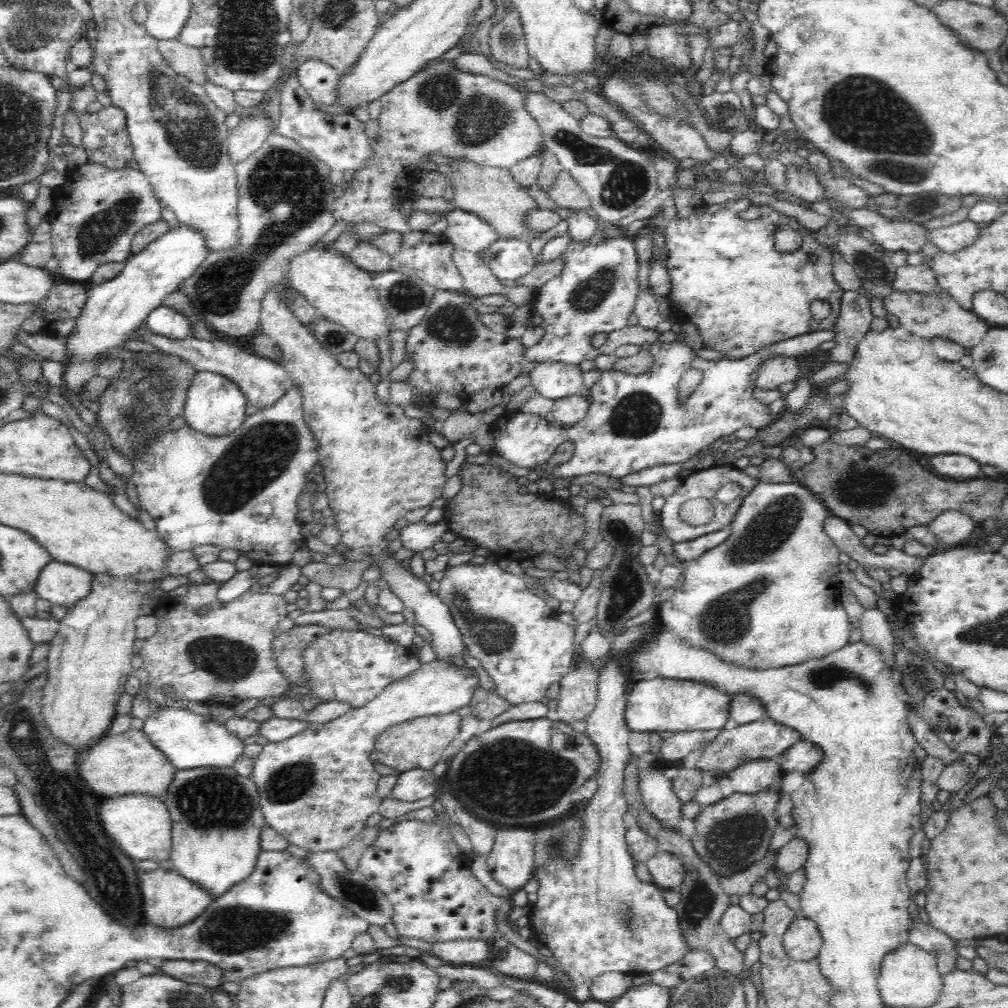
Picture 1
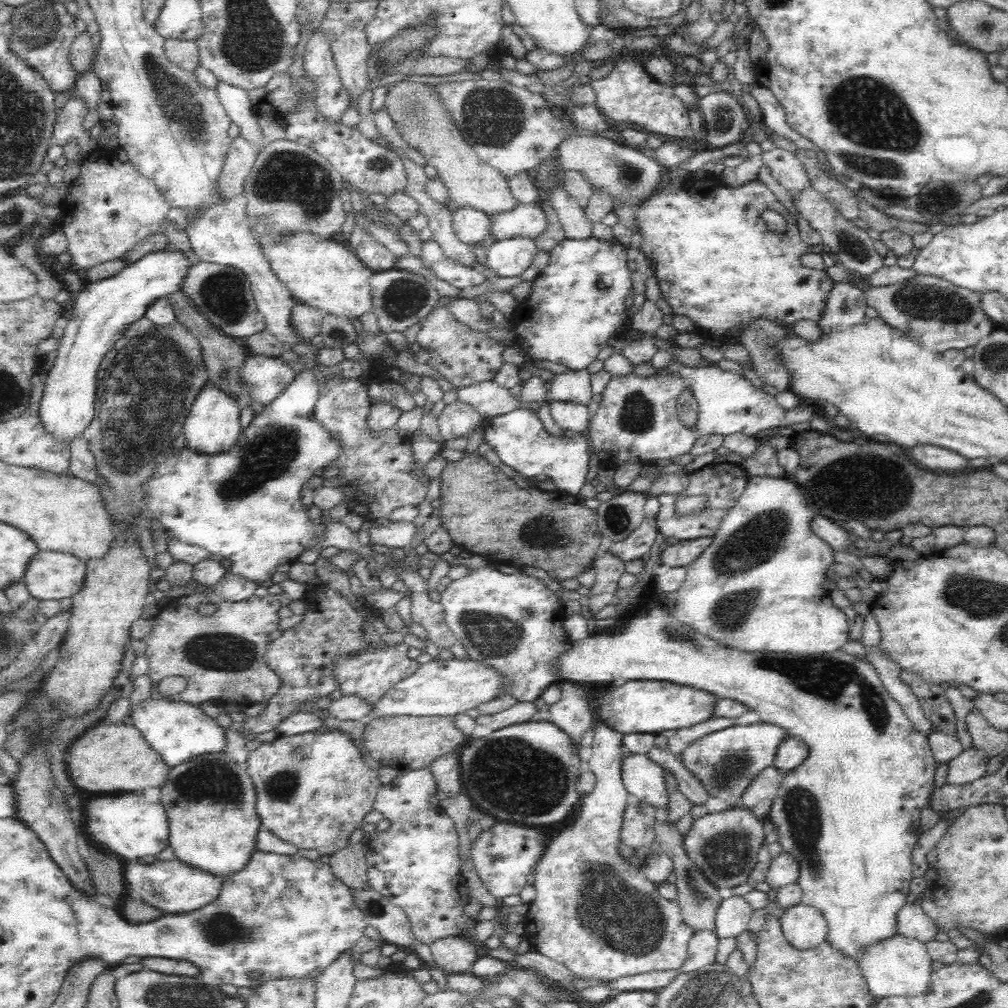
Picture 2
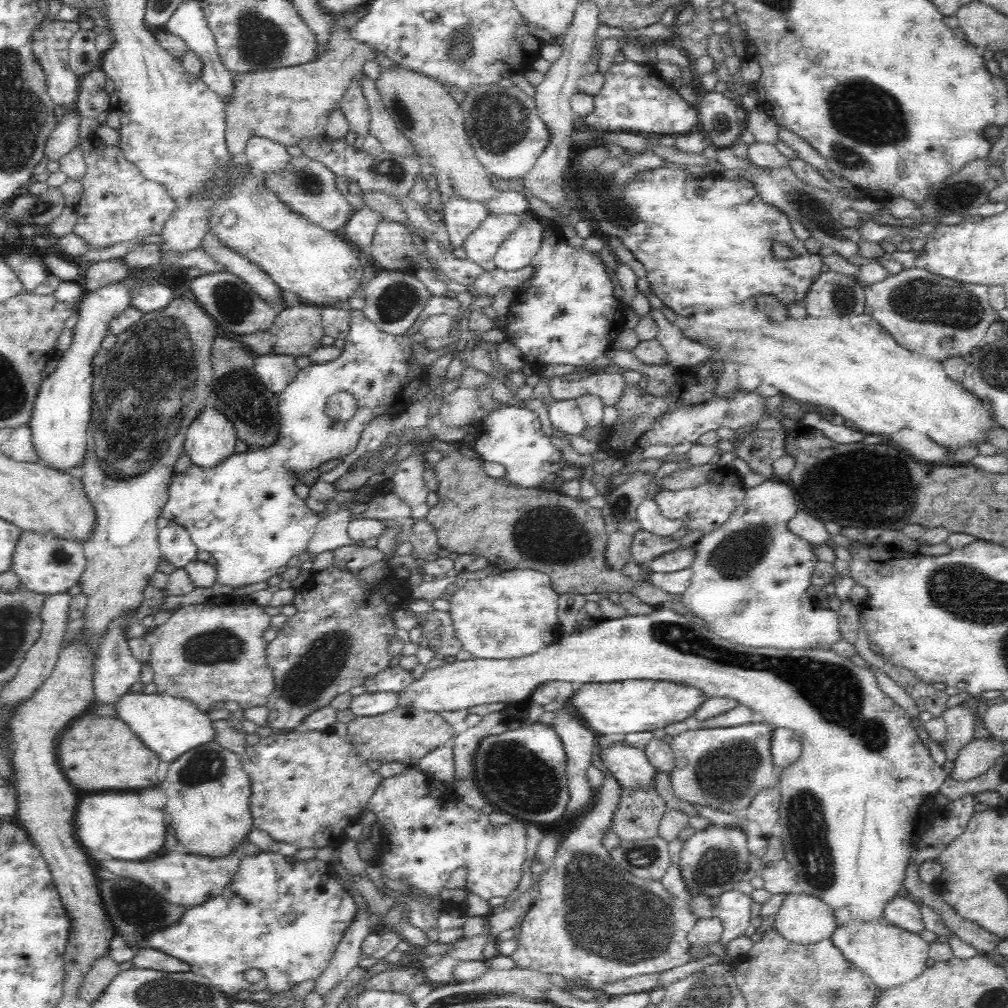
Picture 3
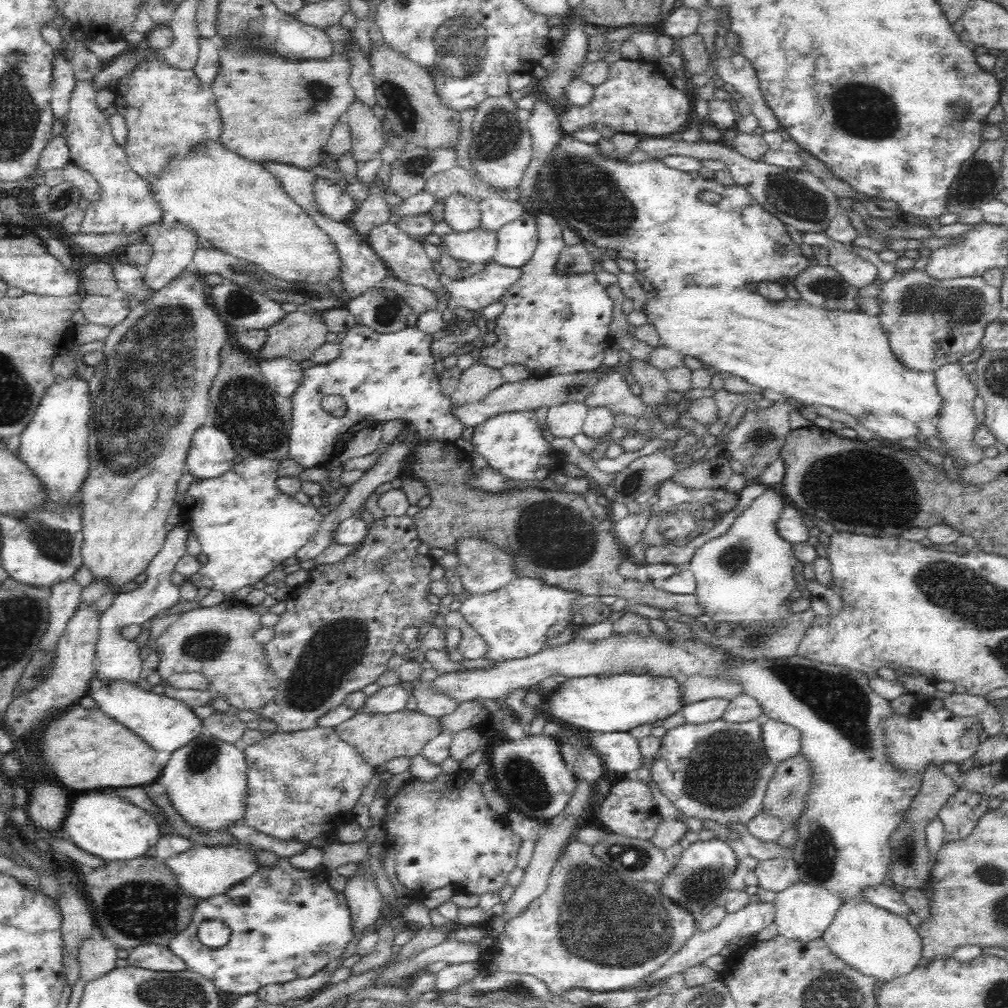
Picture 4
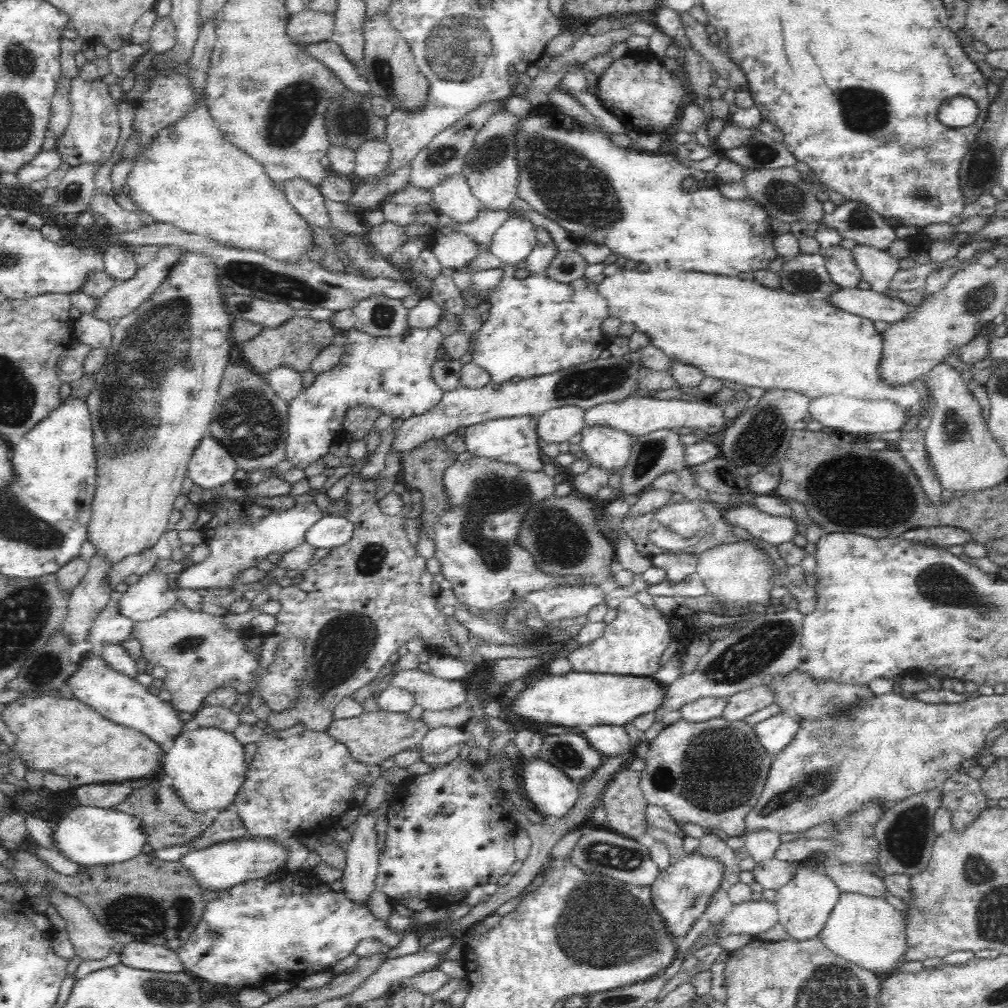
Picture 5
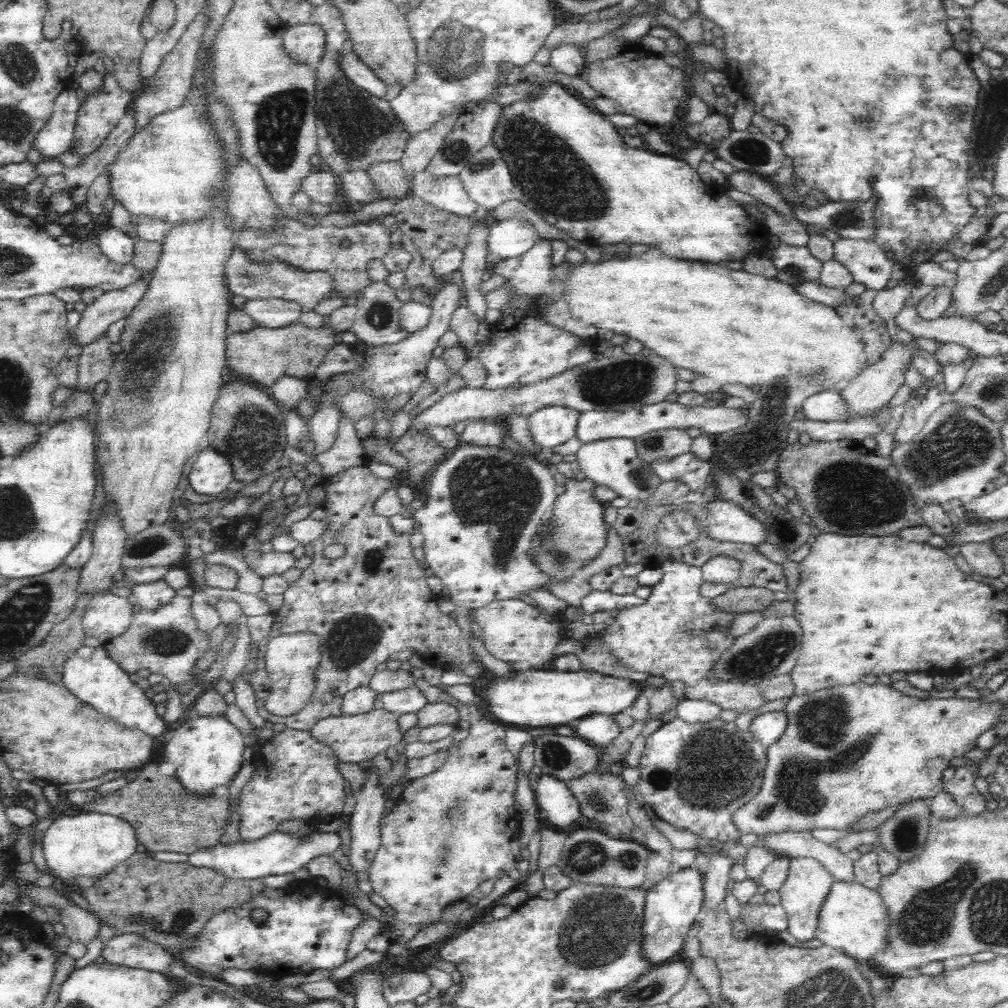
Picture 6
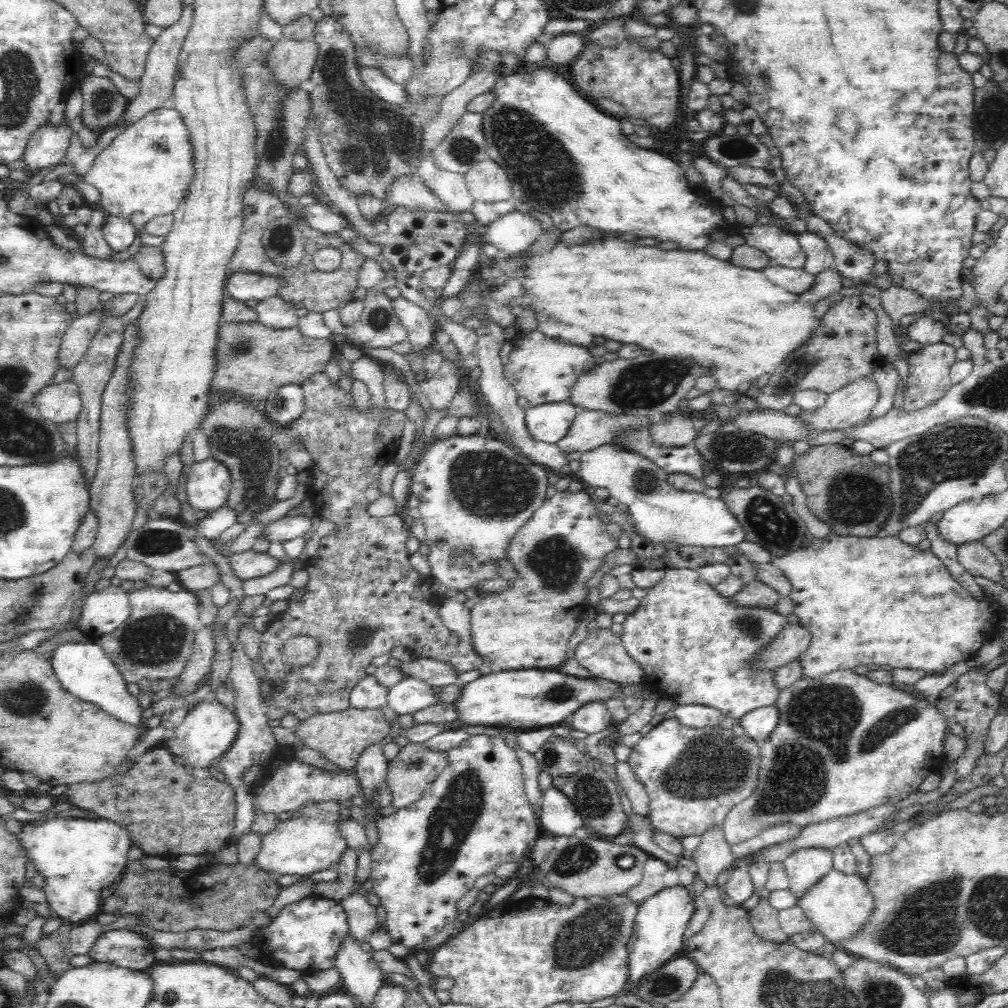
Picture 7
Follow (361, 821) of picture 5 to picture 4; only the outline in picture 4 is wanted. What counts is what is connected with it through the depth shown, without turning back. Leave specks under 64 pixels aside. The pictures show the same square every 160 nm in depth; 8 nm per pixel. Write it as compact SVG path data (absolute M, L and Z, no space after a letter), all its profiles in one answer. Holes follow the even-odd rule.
M365 876L349 878L343 893L352 919L352 937L356 934L364 935L366 930L379 922L384 898L374 881Z

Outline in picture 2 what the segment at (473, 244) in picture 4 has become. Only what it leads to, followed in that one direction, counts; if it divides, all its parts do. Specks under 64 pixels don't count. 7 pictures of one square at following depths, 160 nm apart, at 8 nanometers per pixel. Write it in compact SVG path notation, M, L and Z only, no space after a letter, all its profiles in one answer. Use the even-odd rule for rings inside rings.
M537 203L523 204L491 217L492 238L498 240L524 237L536 240L546 230L546 213Z

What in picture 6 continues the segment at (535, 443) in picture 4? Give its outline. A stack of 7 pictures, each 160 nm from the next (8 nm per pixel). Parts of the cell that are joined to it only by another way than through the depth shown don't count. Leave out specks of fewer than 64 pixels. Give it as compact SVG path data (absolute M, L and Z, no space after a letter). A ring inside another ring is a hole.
M490 420L474 421L466 424L459 440L462 445L506 450L503 439L505 434L508 434L506 424L501 425Z

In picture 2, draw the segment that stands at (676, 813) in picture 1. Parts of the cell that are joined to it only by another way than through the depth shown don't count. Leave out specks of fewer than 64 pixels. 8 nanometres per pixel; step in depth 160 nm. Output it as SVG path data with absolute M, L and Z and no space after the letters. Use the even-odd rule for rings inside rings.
M626 756L622 777L629 795L634 796L640 803L644 803L654 809L668 810L670 802L669 790L663 778L664 770L660 765L652 762L647 756Z

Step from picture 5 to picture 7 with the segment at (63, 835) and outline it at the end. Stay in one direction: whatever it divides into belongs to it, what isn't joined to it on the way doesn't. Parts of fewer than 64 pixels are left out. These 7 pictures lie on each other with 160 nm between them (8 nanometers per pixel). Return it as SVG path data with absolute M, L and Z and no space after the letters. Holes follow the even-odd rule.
M55 817L35 827L26 825L17 837L28 859L32 859L44 875L44 890L52 914L74 925L100 914L100 889L111 888L124 873L133 845L127 828L102 817Z

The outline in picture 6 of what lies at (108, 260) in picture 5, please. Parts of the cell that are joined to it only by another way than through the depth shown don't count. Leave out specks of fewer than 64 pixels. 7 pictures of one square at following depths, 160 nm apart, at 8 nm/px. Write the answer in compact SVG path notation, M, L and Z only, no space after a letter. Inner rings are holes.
M111 227L99 234L100 251L117 266L128 266L134 258L136 240L123 230Z

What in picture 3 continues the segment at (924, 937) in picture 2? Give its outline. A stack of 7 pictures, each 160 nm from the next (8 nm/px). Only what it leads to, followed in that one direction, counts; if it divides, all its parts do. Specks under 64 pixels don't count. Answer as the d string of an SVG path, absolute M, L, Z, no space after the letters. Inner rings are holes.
M896 897L885 906L884 920L900 929L920 934L925 929L918 903L911 897Z

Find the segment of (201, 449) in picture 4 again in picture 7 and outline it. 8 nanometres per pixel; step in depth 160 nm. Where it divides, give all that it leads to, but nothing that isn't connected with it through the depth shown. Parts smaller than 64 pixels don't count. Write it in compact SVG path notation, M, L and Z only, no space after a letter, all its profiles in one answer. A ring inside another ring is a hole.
M209 456L189 466L185 492L193 509L213 513L227 504L230 488L231 474L223 462Z

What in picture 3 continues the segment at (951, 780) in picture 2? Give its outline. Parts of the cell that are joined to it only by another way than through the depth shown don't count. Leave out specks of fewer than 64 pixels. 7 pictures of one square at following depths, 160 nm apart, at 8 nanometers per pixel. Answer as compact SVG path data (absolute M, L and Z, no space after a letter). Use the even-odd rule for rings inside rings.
M974 739L960 752L958 759L954 760L955 768L950 776L954 780L968 782L991 770L1002 754L1002 741Z

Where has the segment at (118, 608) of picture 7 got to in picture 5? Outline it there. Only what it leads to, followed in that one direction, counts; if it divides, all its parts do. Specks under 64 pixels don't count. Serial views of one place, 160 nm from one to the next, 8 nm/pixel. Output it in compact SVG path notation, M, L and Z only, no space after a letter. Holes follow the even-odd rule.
M108 601L93 622L89 634L90 653L99 654L104 646L122 645L131 638L135 622L118 613L118 603Z

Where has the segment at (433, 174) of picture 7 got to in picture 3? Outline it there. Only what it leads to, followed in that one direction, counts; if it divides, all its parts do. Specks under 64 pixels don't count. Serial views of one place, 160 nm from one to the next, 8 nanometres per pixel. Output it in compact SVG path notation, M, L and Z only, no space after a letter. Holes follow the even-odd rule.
M458 197L448 198L442 207L443 222L455 249L464 246L472 232L489 215L485 205Z

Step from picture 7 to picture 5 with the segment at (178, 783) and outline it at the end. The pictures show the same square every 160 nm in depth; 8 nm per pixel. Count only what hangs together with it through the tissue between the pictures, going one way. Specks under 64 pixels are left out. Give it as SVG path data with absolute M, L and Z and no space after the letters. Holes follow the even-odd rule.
M152 782L146 788L134 790L134 794L115 807L120 812L127 812L138 817L143 822L143 828L147 834L147 850L153 853L156 850L168 846L182 846L194 840L194 836L202 834L210 826L218 812L195 813L184 805L184 802L175 794L171 786L162 786L158 782Z

